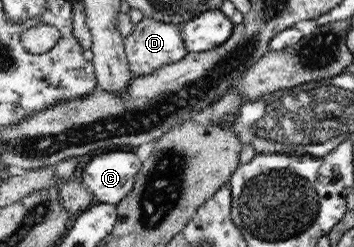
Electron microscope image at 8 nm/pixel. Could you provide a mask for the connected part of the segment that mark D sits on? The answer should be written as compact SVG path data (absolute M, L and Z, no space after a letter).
M150 17L142 18L135 24L130 35L123 38L127 63L134 77L153 75L160 67L181 61L188 55L188 49L183 42L181 25L160 23Z

